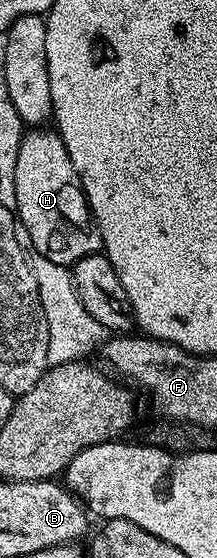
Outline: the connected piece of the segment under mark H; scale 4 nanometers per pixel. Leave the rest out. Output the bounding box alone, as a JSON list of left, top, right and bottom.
[16,129,103,268]

